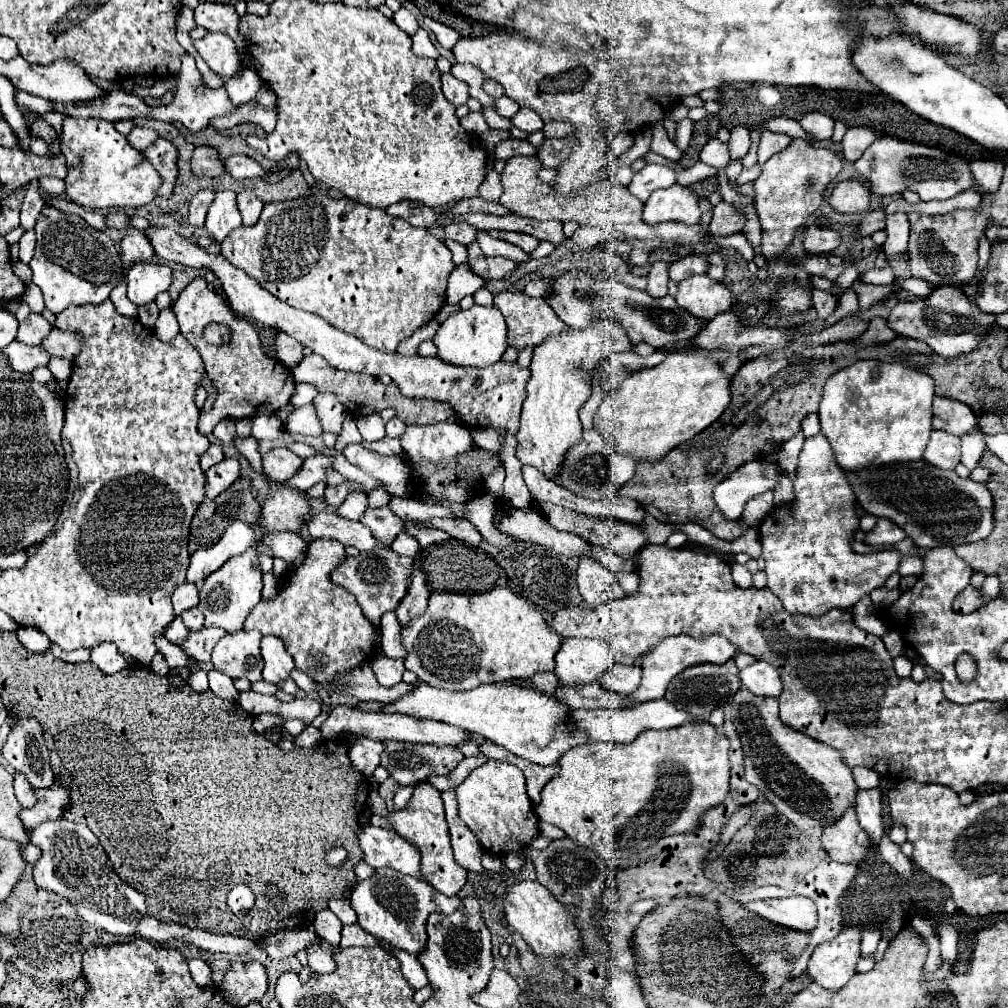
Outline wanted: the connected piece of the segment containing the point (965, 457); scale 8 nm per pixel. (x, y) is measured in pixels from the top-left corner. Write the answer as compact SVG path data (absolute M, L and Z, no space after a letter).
M975 432L975 434L967 434L961 438L961 462L973 470L979 466L979 460L983 458L983 452L987 450L987 444L985 444L985 438L981 432Z

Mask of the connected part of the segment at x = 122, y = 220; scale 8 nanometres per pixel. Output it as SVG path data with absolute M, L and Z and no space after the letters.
M122 212L110 213L109 215L107 215L106 224L108 227L111 228L112 227L124 228L124 229L131 228L130 218L126 214L123 214Z

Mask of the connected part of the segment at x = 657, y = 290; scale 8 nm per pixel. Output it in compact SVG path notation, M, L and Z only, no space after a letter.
M655 262L651 266L651 272L647 274L647 294L655 296L655 298L661 298L661 296L667 296L667 282L669 282L669 276L667 276L667 262Z

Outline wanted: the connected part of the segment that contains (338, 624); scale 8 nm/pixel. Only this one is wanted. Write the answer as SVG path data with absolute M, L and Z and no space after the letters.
M313 540L307 550L307 558L299 568L289 572L279 586L279 594L273 600L261 600L245 620L243 630L259 630L261 634L279 636L285 642L287 652L295 660L295 668L309 674L317 682L327 682L335 674L345 674L359 666L363 660L369 660L375 652L375 626L363 616L355 596L351 596L343 586L331 580L331 572L343 562L345 548L335 540Z

